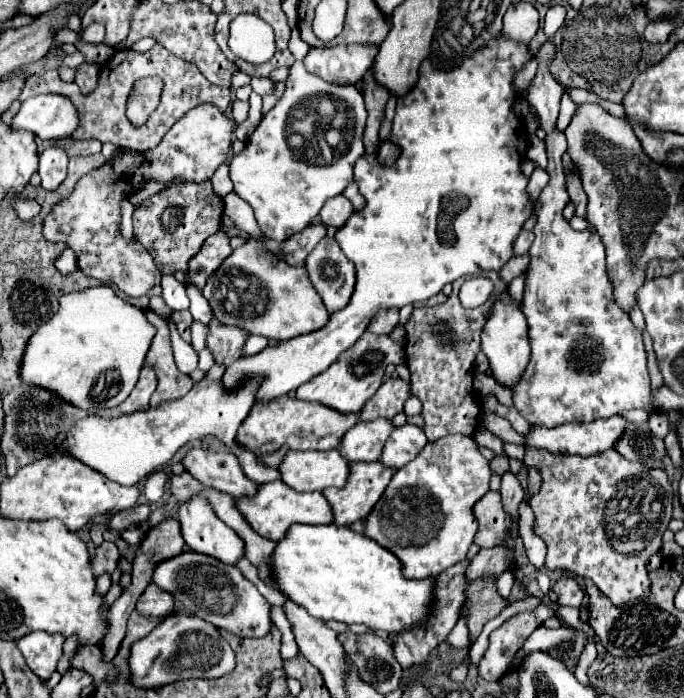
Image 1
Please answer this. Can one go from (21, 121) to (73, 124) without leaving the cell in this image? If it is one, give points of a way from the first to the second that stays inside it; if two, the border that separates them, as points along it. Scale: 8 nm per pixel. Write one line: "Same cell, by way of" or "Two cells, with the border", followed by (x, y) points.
Same cell, by way of (38, 125)

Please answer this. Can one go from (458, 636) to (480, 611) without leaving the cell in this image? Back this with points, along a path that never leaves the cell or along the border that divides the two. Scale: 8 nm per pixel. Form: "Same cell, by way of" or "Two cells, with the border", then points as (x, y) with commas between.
Two cells, with the border (467, 610), (467, 626), (469, 640), (472, 643)

